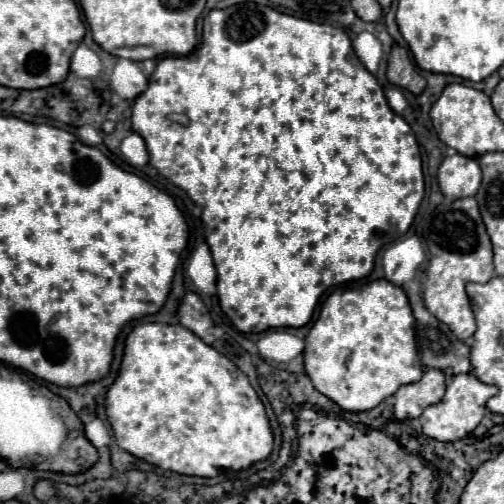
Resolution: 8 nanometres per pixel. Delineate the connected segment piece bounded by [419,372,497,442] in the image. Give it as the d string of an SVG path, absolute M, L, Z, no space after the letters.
M471 372L469 374L457 374L453 378L453 382L447 386L447 392L441 398L441 402L431 404L423 410L423 414L419 418L423 432L429 438L435 438L435 440L441 440L441 442L453 442L453 440L465 438L469 432L473 432L477 428L477 424L481 422L481 418L487 412L485 402L495 394L497 394L495 386L479 382Z

